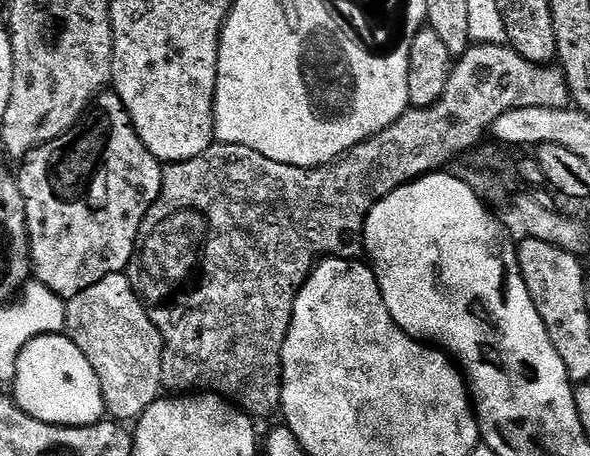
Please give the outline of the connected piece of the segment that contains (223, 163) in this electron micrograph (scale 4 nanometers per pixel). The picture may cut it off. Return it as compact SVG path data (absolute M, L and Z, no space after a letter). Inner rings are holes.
M472 44L452 64L449 83L445 83L445 95L432 109L408 108L407 112L397 119L385 131L373 135L362 141L357 147L350 149L337 161L330 165L321 165L313 169L302 169L296 165L277 163L273 159L265 159L261 151L253 151L249 147L240 145L225 145L213 143L201 155L188 161L177 161L168 164L163 170L163 186L157 199L149 207L145 219L139 228L139 242L135 245L135 254L125 270L131 289L141 299L147 308L149 319L161 331L163 340L163 358L161 359L161 385L164 390L175 395L190 395L196 391L200 393L217 393L226 397L232 405L239 406L244 413L251 414L252 418L267 417L270 413L278 414L281 409L281 391L283 390L283 360L281 351L285 343L285 335L289 331L289 323L293 319L295 297L299 289L307 282L307 274L311 272L317 259L329 257L346 257L359 259L364 256L363 228L367 222L369 211L385 195L397 191L409 181L416 181L428 173L442 170L450 161L458 159L462 153L470 154L488 136L491 124L505 111L513 111L517 107L553 107L566 109L571 105L569 83L565 79L563 70L554 64L538 65L529 63L529 59L521 59L517 51L507 45L477 45Z

